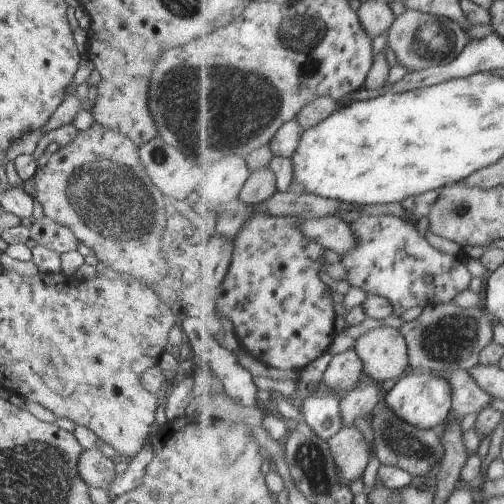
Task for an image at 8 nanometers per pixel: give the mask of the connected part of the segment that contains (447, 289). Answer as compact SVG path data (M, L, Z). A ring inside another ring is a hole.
M397 214L361 215L350 220L351 232L357 236L357 248L341 255L344 280L361 288L368 296L385 296L393 304L396 315L407 309L451 303L453 298L471 286L471 272L466 258L449 256L435 250L416 226Z

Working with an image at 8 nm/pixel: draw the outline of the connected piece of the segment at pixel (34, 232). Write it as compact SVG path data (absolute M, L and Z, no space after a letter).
M45 216L35 219L28 231L33 242L37 242L39 246L44 246L58 255L75 251L77 248L78 240L73 232Z

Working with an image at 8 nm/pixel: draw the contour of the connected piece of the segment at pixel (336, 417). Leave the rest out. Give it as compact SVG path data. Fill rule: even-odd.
M306 396L298 418L309 424L309 427L325 441L331 440L343 428L340 400L335 396Z

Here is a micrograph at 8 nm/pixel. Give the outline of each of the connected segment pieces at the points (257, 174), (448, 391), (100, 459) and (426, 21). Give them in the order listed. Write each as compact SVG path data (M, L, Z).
M263 167L252 172L240 193L239 200L257 206L267 202L276 193L278 193L278 189L275 174L271 172L271 168Z
M409 370L383 398L389 404L390 410L401 416L401 420L407 420L417 428L430 430L437 429L453 415L453 396L454 391L449 380L432 371Z
M97 448L82 450L77 472L88 487L101 488L106 494L109 494L107 488L116 475L111 459L105 457Z
M408 8L396 16L395 24L391 26L387 37L387 46L395 53L397 62L409 71L429 70L431 67L445 66L445 64L454 62L455 58L466 50L466 45L471 42L459 22Z

